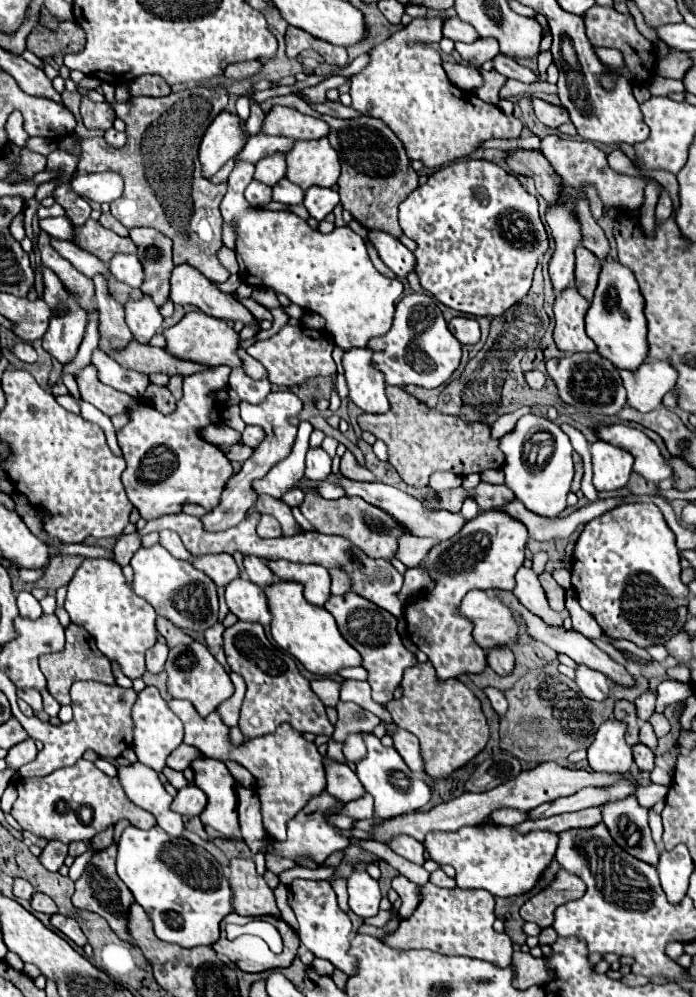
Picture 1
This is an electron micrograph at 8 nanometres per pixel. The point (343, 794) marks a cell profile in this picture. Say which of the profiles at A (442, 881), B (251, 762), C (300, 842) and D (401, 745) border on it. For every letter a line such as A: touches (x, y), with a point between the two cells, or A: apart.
A: apart
B: touches (324, 773)
C: touches (334, 796)
D: apart

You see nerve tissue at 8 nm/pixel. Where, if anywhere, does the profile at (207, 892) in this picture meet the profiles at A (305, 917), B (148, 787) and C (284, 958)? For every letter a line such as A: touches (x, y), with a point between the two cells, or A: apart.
A: apart
B: touches (167, 832)
C: touches (218, 938)

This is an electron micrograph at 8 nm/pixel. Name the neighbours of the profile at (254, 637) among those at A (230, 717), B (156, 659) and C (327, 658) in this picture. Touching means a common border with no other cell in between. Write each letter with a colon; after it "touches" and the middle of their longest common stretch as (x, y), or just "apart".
A: touches (244, 694)
B: apart
C: touches (286, 651)

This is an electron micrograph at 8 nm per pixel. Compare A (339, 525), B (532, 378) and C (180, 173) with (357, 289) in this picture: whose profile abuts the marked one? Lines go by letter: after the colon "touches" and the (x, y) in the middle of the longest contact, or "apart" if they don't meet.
A: apart
B: apart
C: touches (220, 203)

